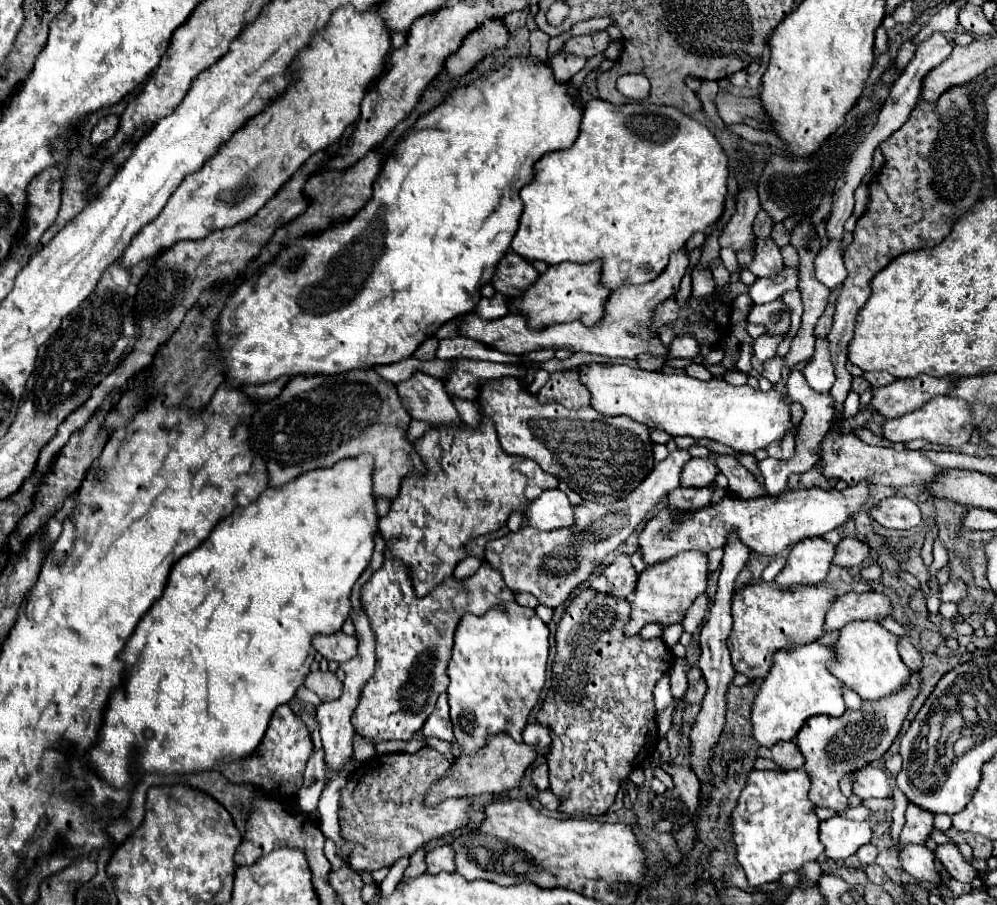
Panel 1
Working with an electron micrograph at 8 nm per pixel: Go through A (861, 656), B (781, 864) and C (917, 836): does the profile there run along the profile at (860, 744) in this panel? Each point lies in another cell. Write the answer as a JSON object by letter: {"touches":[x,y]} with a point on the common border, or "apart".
{"A":{"touches":[893,692]},"B":{"touches":[809,787]},"C":"apart"}

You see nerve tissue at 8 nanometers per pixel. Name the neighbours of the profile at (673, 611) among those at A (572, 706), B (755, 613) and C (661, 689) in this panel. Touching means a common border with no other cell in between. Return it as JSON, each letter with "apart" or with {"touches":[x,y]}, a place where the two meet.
{"A":{"touches":[627,622]},"B":"apart","C":"apart"}

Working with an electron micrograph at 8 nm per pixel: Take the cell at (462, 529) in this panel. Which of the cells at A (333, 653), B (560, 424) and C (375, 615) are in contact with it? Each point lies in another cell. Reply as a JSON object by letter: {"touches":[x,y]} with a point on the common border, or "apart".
{"A":"apart","B":{"touches":[517,455]},"C":{"touches":[411,578]}}

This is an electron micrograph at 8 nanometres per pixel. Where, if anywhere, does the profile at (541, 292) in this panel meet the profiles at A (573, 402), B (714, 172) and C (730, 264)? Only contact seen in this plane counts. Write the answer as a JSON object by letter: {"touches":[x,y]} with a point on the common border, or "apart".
{"A":"apart","B":{"touches":[586,263]},"C":"apart"}

